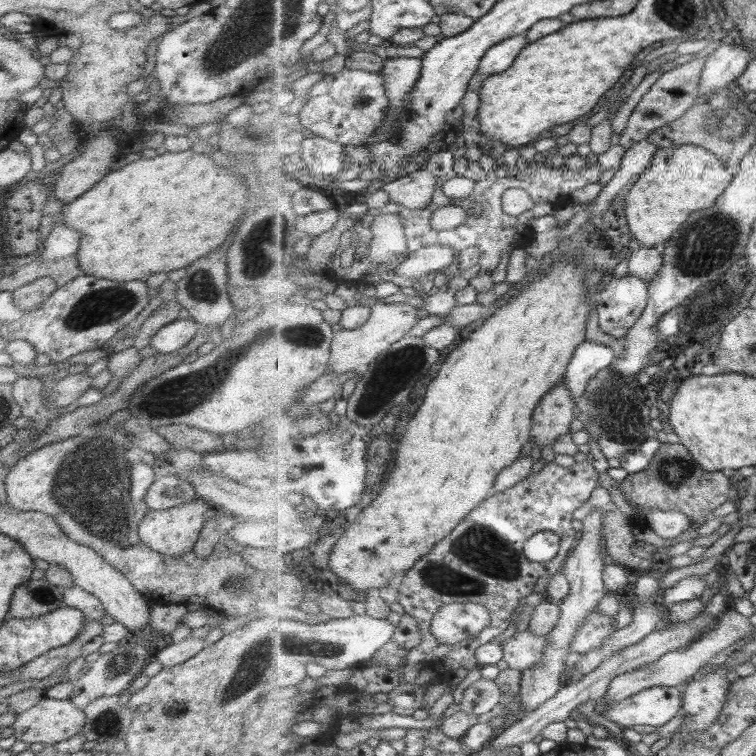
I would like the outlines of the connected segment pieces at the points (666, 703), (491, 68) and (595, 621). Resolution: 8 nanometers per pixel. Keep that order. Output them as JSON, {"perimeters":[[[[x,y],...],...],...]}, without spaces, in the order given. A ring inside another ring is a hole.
{"perimeters":[[[[662,685],[649,688],[622,701],[619,704],[622,712],[613,712],[613,721],[624,729],[638,724],[664,726],[683,710],[682,697],[682,687]]],[[[521,35],[493,47],[483,59],[478,72],[478,79],[474,83],[478,84],[481,80],[488,80],[490,76],[508,70],[529,44],[527,36]]],[[[596,610],[578,629],[576,639],[572,641],[570,652],[578,652],[586,658],[590,652],[600,650],[616,632],[616,618],[608,618]]]]}

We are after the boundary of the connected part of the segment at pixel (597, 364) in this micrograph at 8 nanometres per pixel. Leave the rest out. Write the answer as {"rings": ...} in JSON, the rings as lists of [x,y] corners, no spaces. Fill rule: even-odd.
{"rings":[[[586,340],[578,348],[576,355],[570,363],[567,375],[568,388],[572,390],[574,397],[582,398],[588,390],[590,380],[602,372],[602,370],[612,366],[616,361],[616,352],[610,346],[603,343],[596,343]]]}

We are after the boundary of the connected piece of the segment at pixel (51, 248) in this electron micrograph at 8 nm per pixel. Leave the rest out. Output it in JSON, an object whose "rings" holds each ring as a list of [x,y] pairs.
{"rings":[[[57,217],[50,228],[50,233],[46,238],[42,256],[36,259],[55,262],[68,256],[76,256],[80,248],[80,236],[82,233],[68,226],[60,217]]]}

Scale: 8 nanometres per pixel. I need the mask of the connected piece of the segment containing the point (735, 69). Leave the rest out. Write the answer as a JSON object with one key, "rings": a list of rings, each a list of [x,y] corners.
{"rings":[[[736,44],[720,46],[702,73],[700,97],[710,92],[724,92],[732,82],[739,80],[752,62],[748,48]]]}

